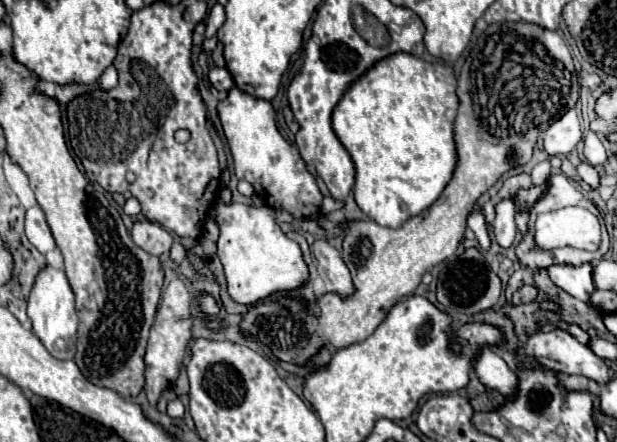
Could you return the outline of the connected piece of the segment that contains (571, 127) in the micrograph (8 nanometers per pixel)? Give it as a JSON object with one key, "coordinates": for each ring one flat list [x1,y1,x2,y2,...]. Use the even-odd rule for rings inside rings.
{"coordinates":[[569,109,545,131,543,145,549,155,567,155,577,147,581,137,583,137,583,131,581,131,577,113,575,109]]}

